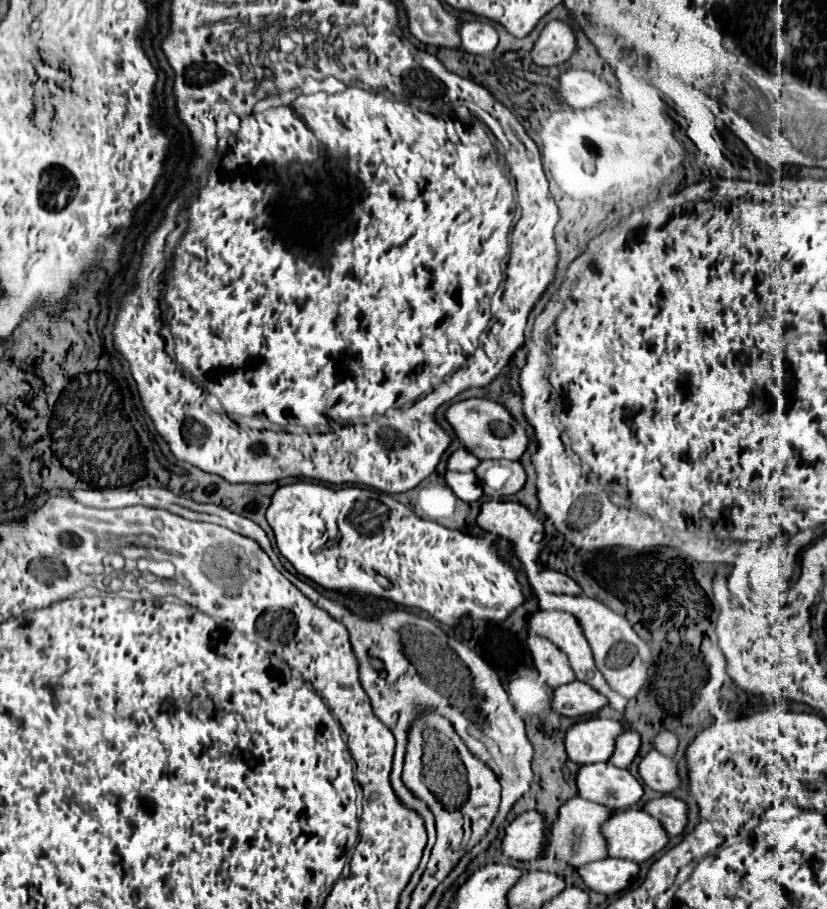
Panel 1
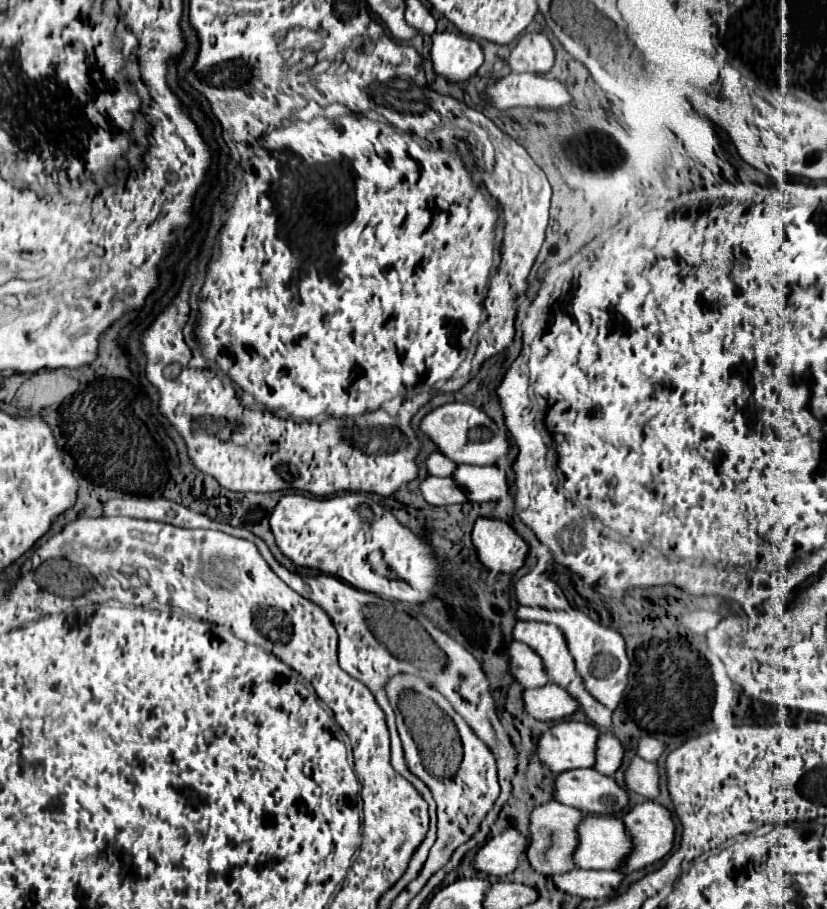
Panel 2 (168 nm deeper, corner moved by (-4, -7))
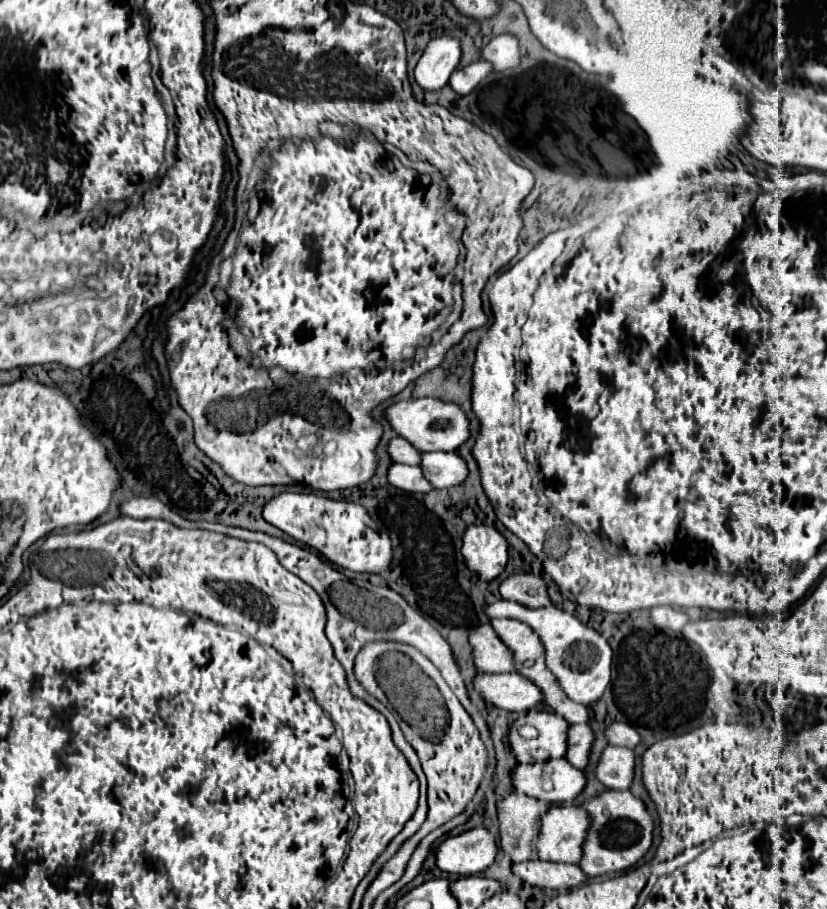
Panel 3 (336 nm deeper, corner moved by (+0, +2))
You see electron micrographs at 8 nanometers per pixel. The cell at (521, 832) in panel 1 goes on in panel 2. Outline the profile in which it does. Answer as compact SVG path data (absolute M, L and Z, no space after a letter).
M507 829L489 839L473 857L473 869L489 877L503 877L519 867L519 855L525 839L517 829Z

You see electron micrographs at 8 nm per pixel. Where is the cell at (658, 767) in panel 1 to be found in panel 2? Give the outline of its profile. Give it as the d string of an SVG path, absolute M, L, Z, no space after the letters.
M633 757L625 771L625 787L627 787L627 791L639 793L645 799L655 799L659 795L657 765L649 763L641 757Z

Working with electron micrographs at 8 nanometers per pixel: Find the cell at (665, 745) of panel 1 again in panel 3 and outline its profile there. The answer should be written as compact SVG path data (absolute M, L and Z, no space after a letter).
M615 722L605 730L609 744L613 746L625 746L625 748L635 748L641 742L639 732L629 724L629 722Z

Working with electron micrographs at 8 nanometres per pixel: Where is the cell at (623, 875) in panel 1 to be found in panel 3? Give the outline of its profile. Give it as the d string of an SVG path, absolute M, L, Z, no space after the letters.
M529 860L513 866L513 872L537 888L575 888L583 882L587 882L587 874L581 870L581 866L569 866L569 864L557 864L557 862L543 862L543 860Z

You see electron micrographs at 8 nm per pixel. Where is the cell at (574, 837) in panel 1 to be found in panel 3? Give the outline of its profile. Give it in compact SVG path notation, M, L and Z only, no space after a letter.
M513 792L497 804L501 846L511 860L527 862L537 860L533 854L533 838L537 838L537 818L549 810L551 804L525 794Z

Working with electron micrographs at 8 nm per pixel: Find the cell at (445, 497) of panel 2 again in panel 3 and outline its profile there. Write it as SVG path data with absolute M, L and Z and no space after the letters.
M393 464L389 468L389 482L405 492L429 492L433 486L423 476L423 470L419 466L407 466L407 464Z

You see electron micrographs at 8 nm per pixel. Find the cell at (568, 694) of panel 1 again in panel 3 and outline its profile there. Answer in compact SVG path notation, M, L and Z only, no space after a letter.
M517 672L479 674L475 688L487 702L509 712L527 712L543 702L539 686Z

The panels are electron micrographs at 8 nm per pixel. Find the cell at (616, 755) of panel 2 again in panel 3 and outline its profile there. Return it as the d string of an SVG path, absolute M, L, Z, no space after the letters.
M573 724L569 728L569 750L565 754L567 762L571 762L575 768L585 770L589 764L593 742L595 742L595 732L589 724Z

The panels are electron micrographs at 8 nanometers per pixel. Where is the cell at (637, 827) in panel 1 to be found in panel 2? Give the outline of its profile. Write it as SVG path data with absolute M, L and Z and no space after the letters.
M585 815L577 827L577 841L573 861L579 869L617 869L631 849L629 835L617 817Z

